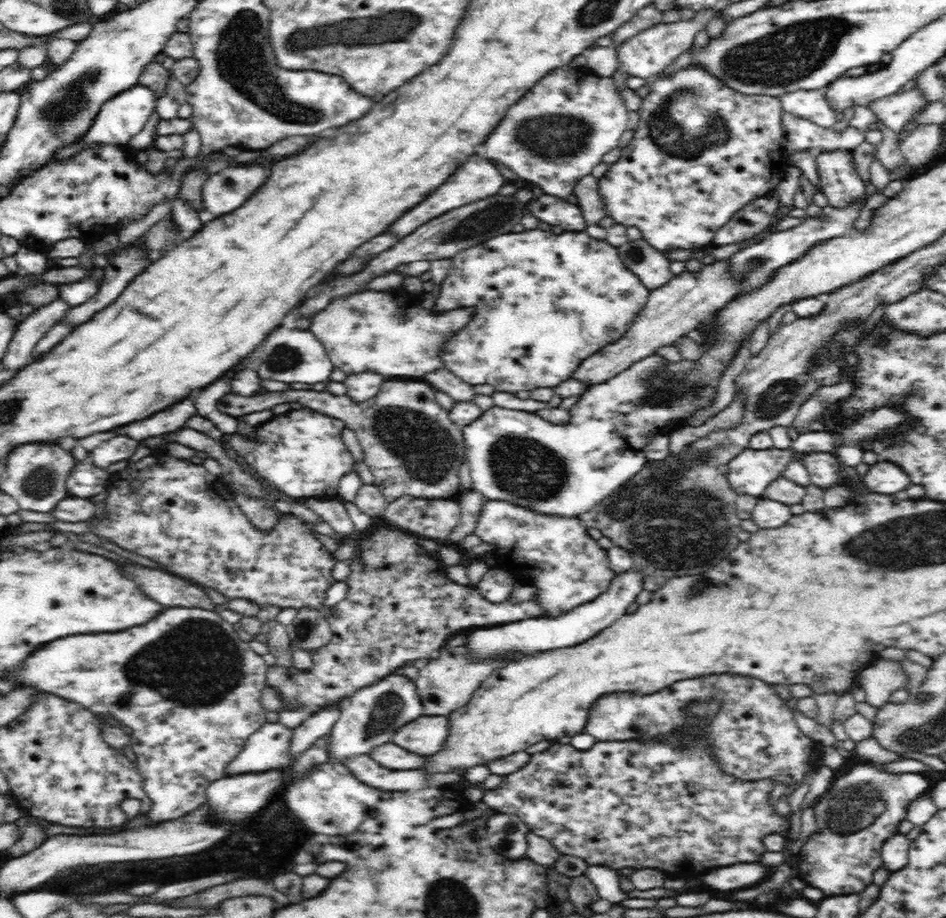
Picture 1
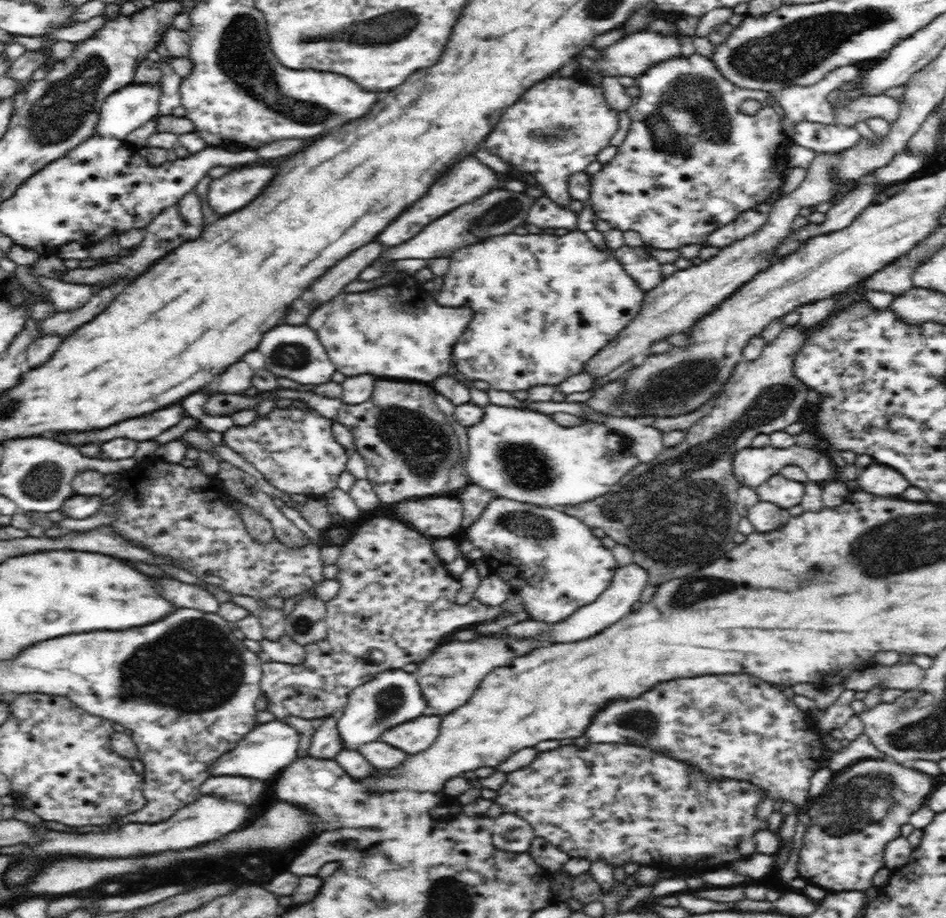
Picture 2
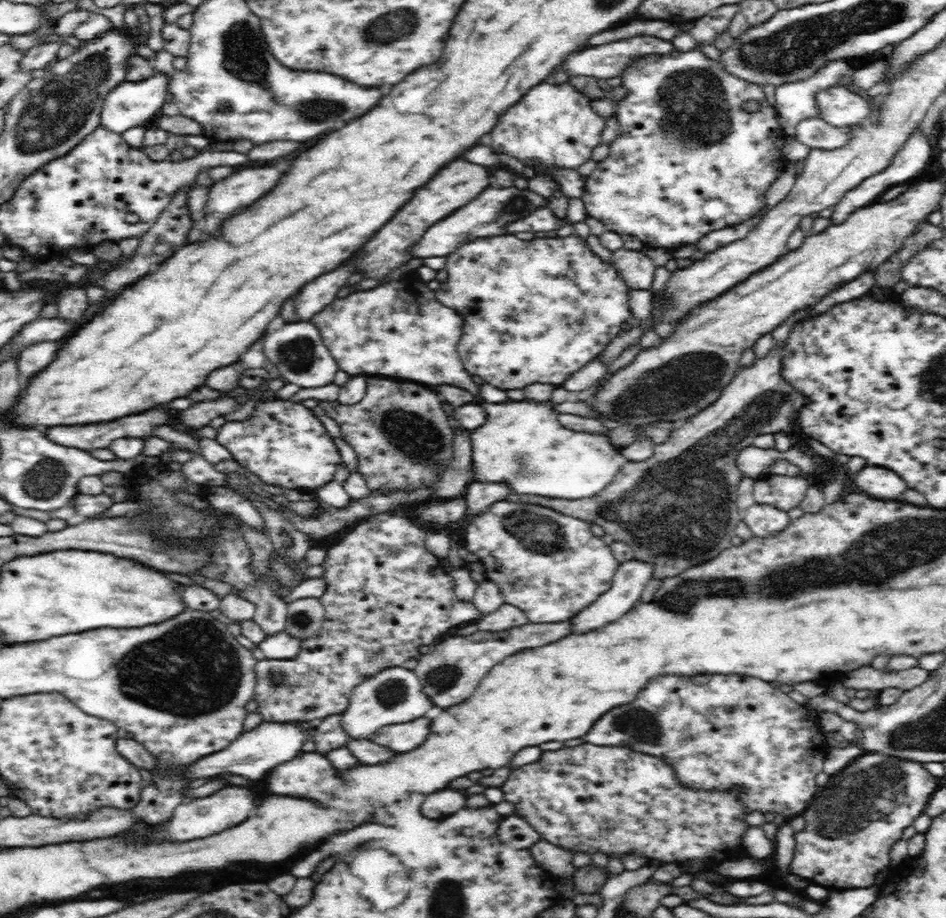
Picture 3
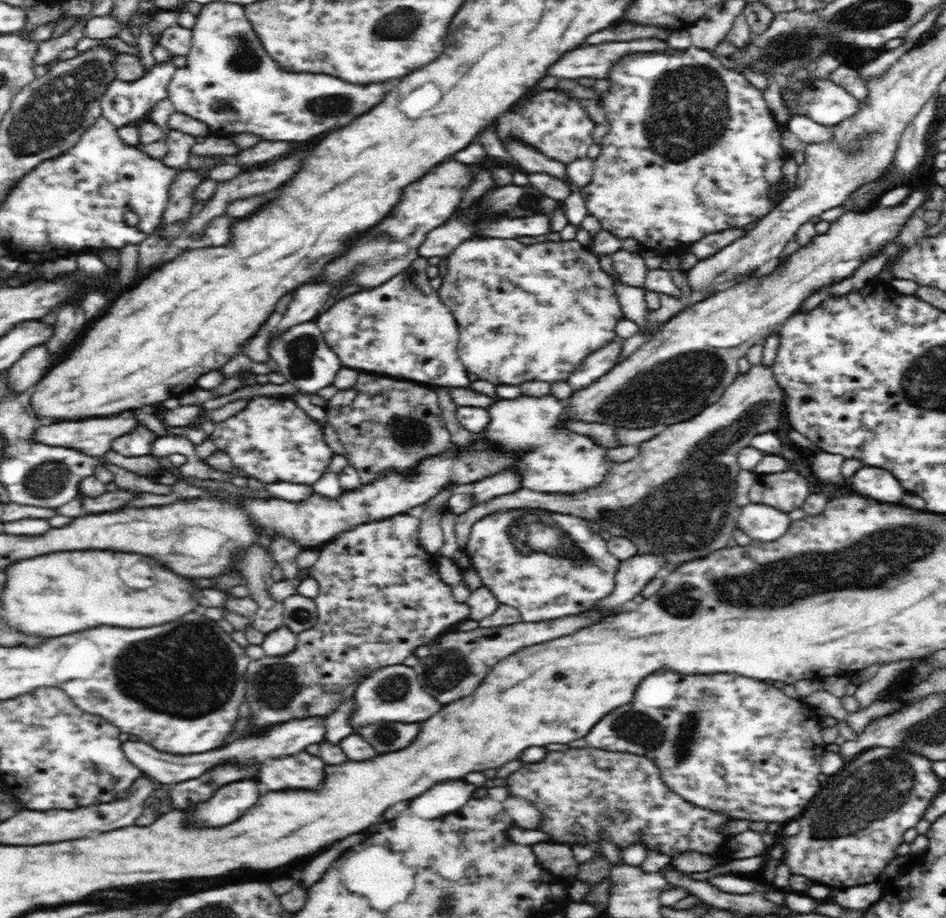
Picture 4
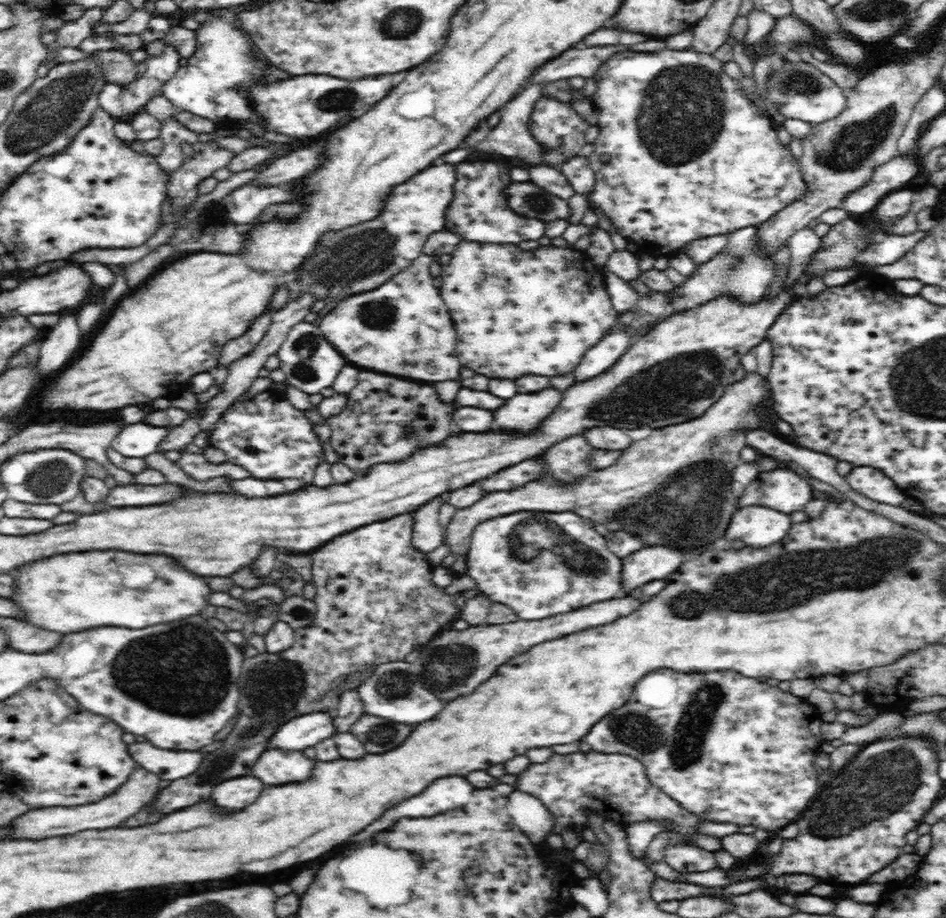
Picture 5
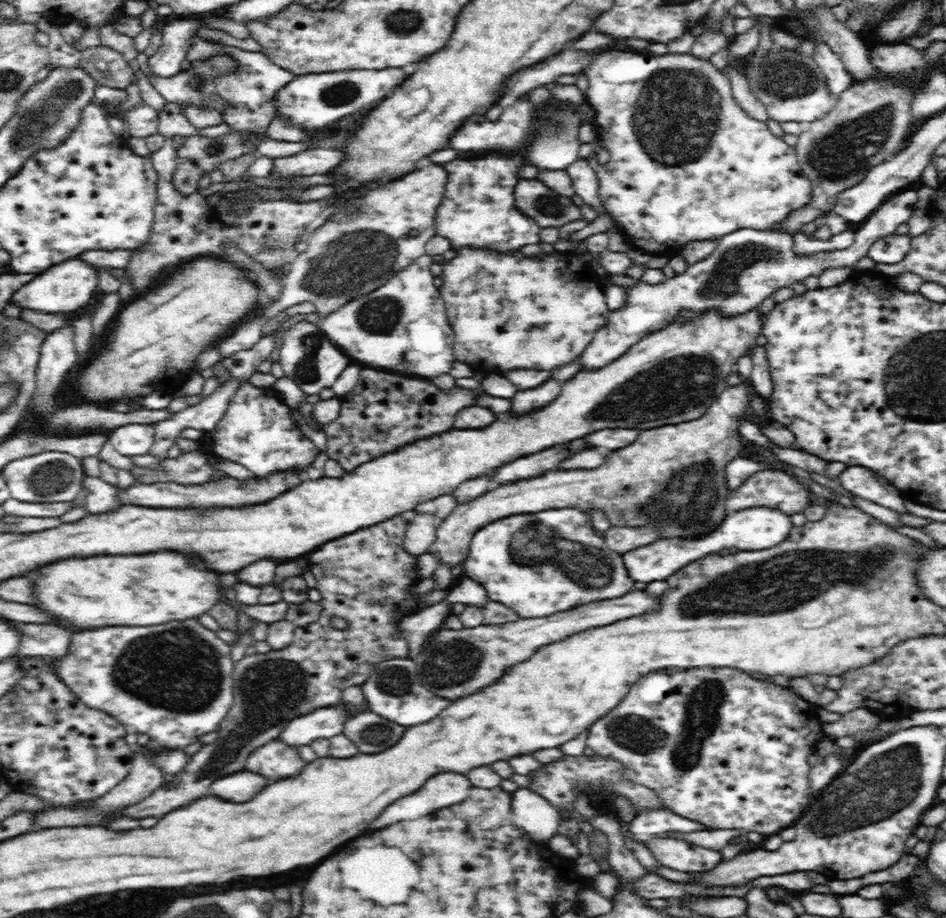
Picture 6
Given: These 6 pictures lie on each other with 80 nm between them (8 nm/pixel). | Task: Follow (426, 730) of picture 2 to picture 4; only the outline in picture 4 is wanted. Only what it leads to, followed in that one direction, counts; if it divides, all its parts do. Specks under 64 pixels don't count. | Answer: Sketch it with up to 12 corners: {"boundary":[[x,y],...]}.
{"boundary":[[375,722],[358,733],[379,754],[407,748],[420,724]]}

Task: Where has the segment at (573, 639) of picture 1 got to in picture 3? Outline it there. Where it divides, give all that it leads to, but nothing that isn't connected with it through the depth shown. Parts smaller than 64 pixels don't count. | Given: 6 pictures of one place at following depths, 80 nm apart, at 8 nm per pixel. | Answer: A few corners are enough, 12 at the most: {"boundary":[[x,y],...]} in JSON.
{"boundary":[[619,563],[612,586],[571,618],[588,634],[630,611],[653,565]]}

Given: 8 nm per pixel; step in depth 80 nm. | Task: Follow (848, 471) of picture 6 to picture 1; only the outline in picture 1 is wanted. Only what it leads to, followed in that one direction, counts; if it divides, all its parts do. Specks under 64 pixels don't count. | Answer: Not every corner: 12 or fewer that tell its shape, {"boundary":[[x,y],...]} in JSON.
{"boundary":[[892,462],[874,464],[864,484],[870,492],[894,494],[912,484]]}

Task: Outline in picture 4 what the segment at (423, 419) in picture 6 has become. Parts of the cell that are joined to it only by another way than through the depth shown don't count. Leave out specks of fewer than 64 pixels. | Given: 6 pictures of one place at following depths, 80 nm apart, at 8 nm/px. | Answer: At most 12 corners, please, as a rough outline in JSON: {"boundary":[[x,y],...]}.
{"boundary":[[359,374],[326,421],[363,484],[451,450],[435,387]]}

